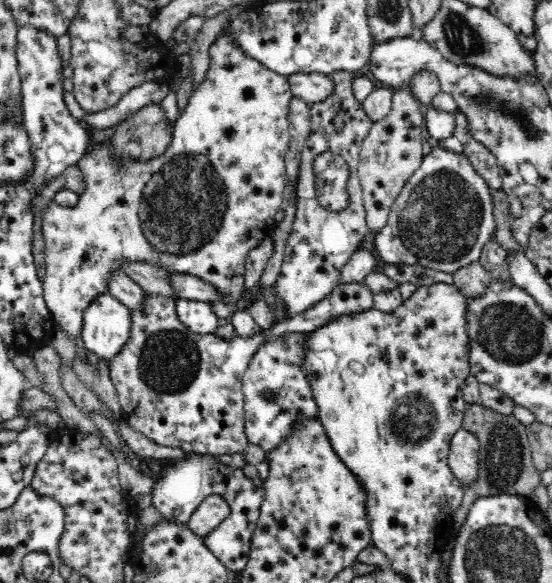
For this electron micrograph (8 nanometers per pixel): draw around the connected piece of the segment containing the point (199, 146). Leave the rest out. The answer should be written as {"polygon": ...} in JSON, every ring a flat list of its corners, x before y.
{"polygon":[[219,35,219,39,210,47,210,68,207,70,206,78,192,91,188,99,187,107,173,125,172,137,166,151,159,157,144,161,133,162,127,166,117,166,113,158,113,150,107,143,93,145,88,149,86,156,78,163,78,168,83,172,86,183,86,190,79,194,77,205,72,208,64,208,54,201,47,203,41,215,41,234,44,238,45,266,43,277,44,301,49,309,52,319,57,328,62,330,69,337,79,337,81,325,83,325,83,313,90,307,91,301,99,293,107,292,109,274,118,270,118,260,143,261,147,264,155,264,159,268,165,268,167,272,179,272,191,275,205,281,208,285,215,286,220,293,220,301,235,312,246,307,250,302,252,291,245,286,245,271,247,271,247,257,251,249,256,249,265,239,273,236,277,221,275,213,281,211,283,205,283,191,287,185,287,174,285,169,285,151,291,139,289,127,289,107,294,95,288,82,288,77,267,69,267,66,260,64,255,58,247,56,241,51,241,47,235,44,232,39,226,39]]}

